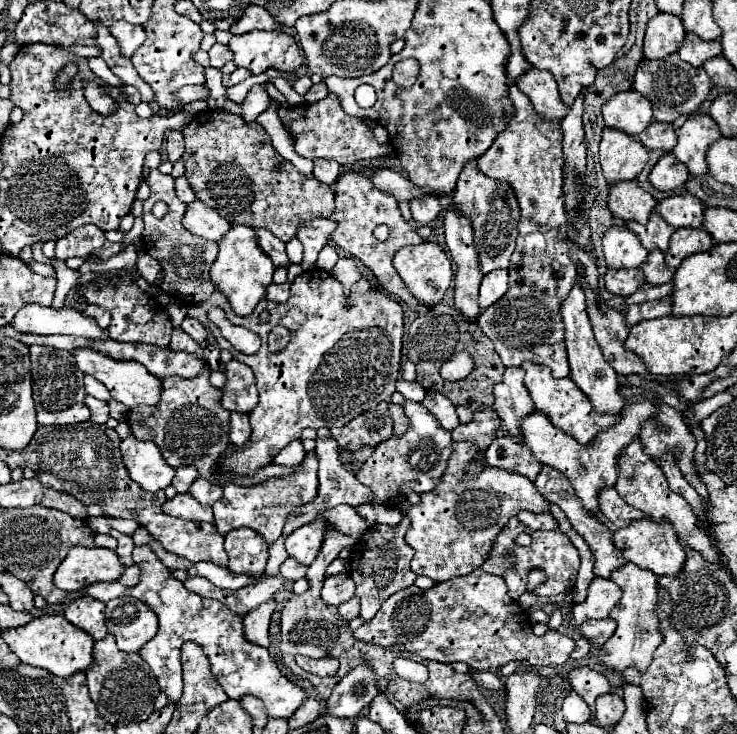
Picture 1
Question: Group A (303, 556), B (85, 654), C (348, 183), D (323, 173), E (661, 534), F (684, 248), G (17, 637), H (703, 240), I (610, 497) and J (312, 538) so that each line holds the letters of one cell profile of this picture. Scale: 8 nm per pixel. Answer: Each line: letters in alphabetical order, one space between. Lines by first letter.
A J
B G
C
D
E
F H
I

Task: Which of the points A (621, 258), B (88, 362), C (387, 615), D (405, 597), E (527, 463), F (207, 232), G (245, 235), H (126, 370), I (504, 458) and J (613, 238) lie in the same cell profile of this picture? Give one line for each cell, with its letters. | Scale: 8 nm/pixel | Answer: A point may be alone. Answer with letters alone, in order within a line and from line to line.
A J
B H
C D
E I
F
G

